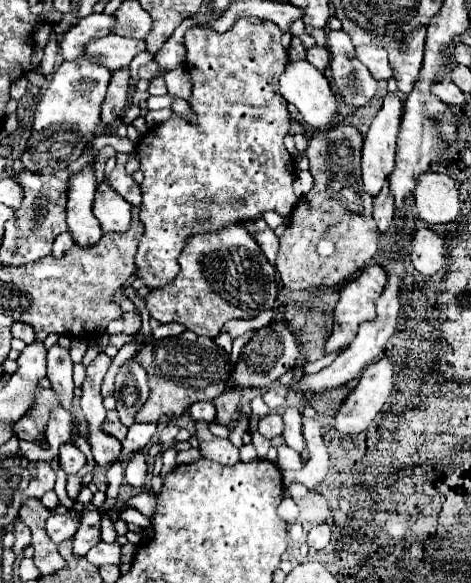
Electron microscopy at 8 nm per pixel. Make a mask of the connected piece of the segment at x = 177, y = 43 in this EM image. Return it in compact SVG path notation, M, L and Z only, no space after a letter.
M183 20L179 24L179 28L173 32L173 36L163 44L163 48L155 54L155 64L159 70L175 70L175 68L181 68L185 64L185 46L183 46L183 32L193 26L197 22L193 20Z

